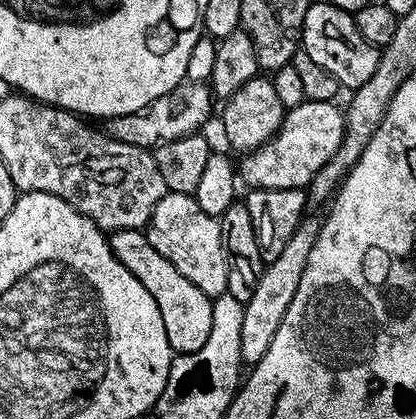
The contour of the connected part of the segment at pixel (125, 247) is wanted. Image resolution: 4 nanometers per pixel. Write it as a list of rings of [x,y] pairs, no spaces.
[[[143,230],[113,231],[110,242],[114,257],[118,257],[118,261],[122,261],[122,265],[126,265],[126,269],[130,269],[130,273],[134,273],[142,285],[146,285],[150,297],[154,297],[166,325],[166,341],[170,341],[173,352],[185,355],[202,349],[212,328],[212,299],[202,293],[194,281],[182,277],[182,273],[178,273],[178,269],[174,269],[174,265],[170,265],[170,261],[166,261],[166,257],[162,257],[154,245],[150,245]]]

